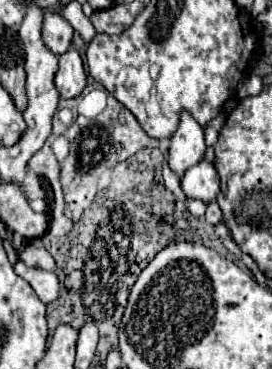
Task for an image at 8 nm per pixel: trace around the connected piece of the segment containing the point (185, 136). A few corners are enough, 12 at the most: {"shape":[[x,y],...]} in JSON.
{"shape":[[182,113],[168,165],[182,177],[204,159],[204,129]]}

